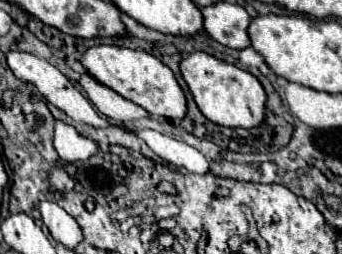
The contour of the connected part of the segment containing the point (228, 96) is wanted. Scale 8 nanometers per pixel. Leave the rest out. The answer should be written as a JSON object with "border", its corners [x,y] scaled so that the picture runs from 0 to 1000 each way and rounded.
{"border":[[[573,201],[538,224],[526,248],[526,272],[573,390],[573,413],[585,421],[596,461],[614,469],[620,484],[637,484],[655,500],[713,500],[713,508],[743,508],[772,484],[784,374],[737,287],[690,256],[673,256],[661,240],[643,240],[596,201]]]}

